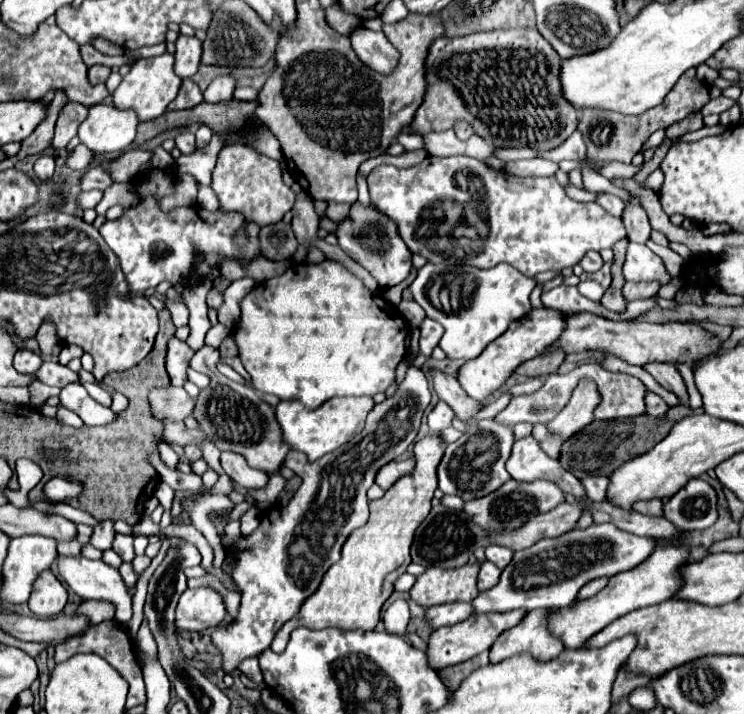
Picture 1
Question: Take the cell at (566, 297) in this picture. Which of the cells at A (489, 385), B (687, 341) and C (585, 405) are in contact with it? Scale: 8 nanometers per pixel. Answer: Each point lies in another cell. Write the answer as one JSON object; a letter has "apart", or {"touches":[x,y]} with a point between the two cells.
{"A":{"touches":[555,309]},"B":{"touches":[591,312]},"C":"apart"}

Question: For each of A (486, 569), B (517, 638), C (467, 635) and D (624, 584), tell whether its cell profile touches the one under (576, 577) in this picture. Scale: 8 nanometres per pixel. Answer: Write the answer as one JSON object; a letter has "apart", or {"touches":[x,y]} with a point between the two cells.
{"A":{"touches":[494,584]},"B":{"touches":[537,608]},"C":{"touches":[500,612]},"D":{"touches":[634,566]}}

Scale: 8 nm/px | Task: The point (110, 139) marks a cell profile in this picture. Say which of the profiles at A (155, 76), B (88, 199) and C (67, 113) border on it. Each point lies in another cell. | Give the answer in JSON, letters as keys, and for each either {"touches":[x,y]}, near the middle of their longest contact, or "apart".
{"A":{"touches":[127,109]},"B":"apart","C":{"touches":[83,121]}}

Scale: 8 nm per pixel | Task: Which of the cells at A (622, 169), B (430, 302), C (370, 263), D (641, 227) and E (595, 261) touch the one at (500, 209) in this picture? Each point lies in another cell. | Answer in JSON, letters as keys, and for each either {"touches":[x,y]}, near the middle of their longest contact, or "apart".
{"A":"apart","B":{"touches":[483,268]},"C":{"touches":[395,226]},"D":{"touches":[624,226]},"E":{"touches":[586,253]}}

